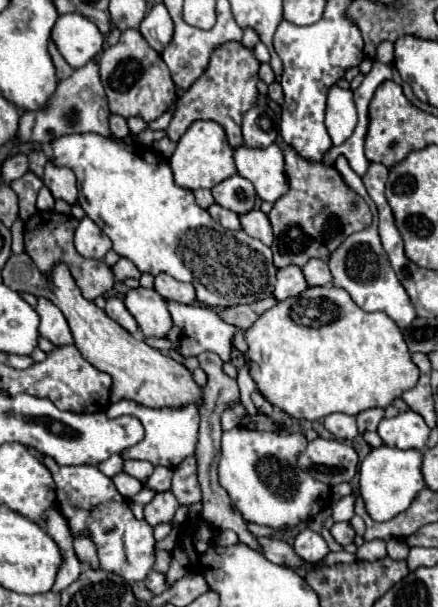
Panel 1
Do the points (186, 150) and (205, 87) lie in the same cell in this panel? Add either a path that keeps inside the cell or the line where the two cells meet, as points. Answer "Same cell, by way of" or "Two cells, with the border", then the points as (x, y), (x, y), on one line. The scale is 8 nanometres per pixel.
Two cells, with the border (177, 143), (196, 120), (213, 120), (224, 127), (229, 145), (235, 149)

